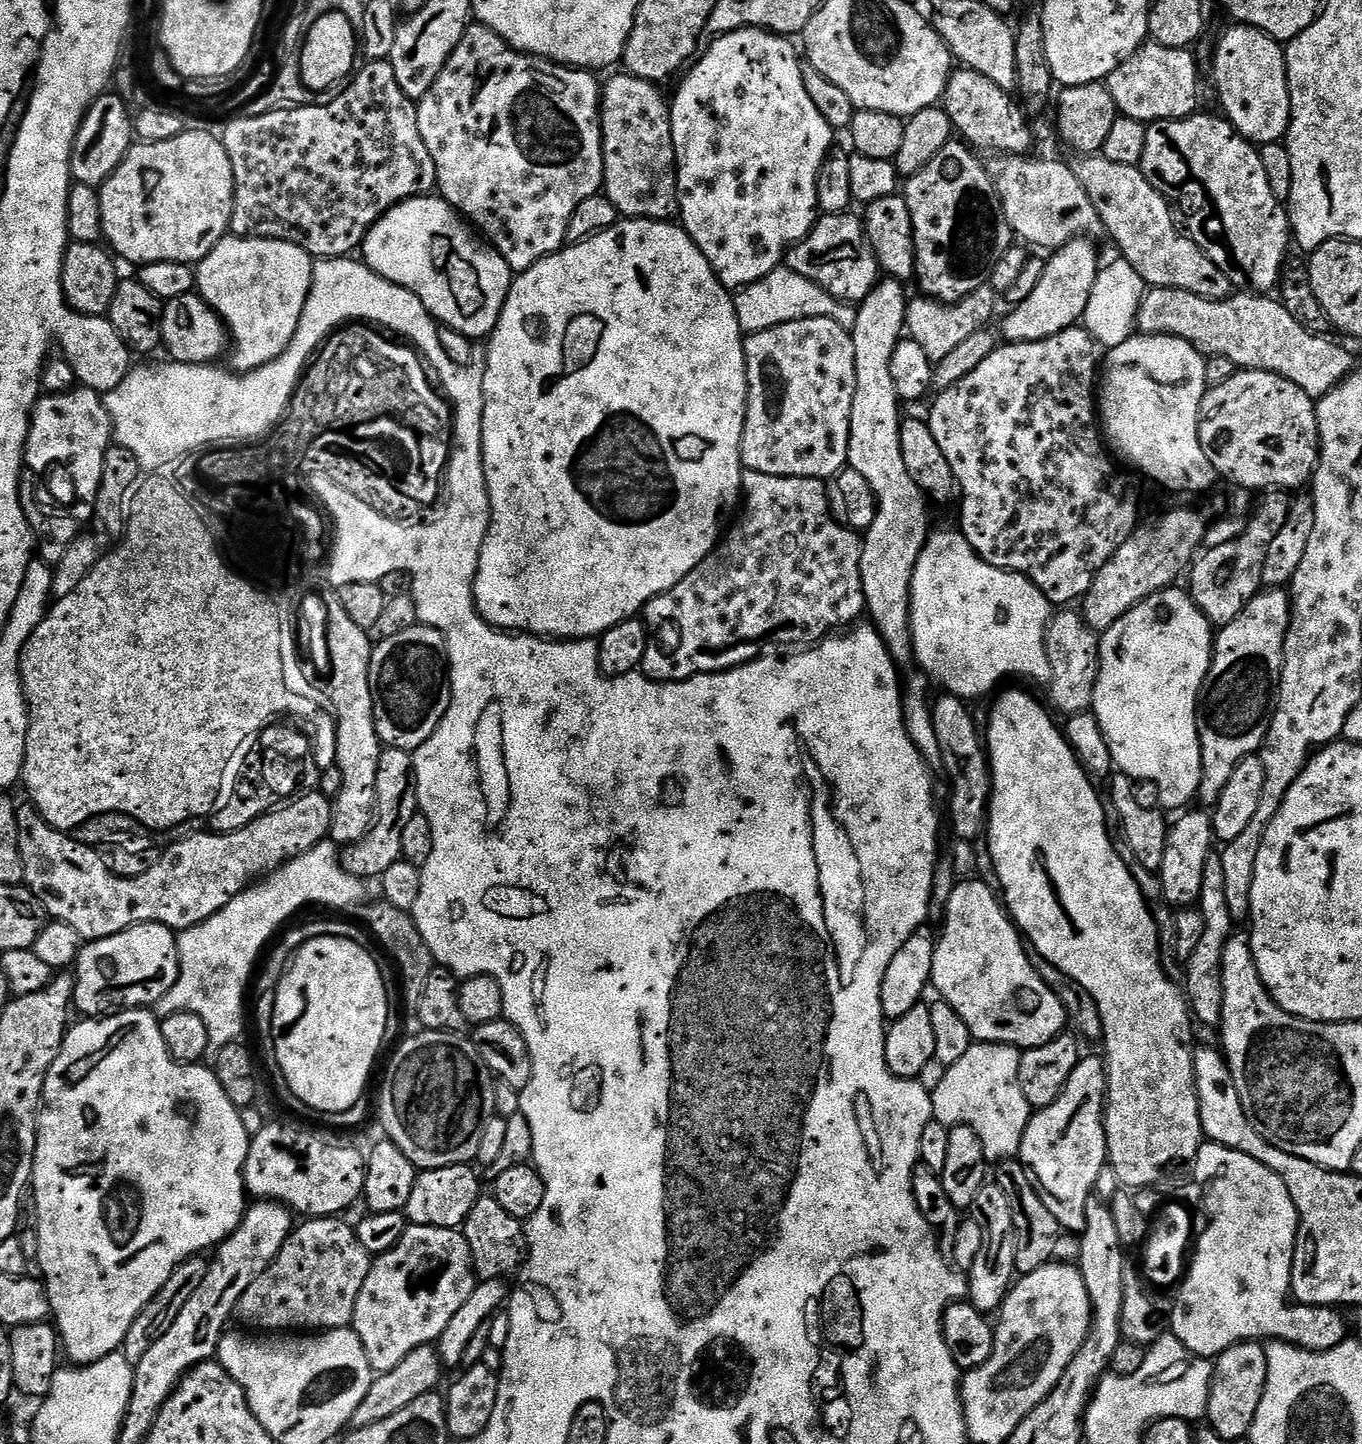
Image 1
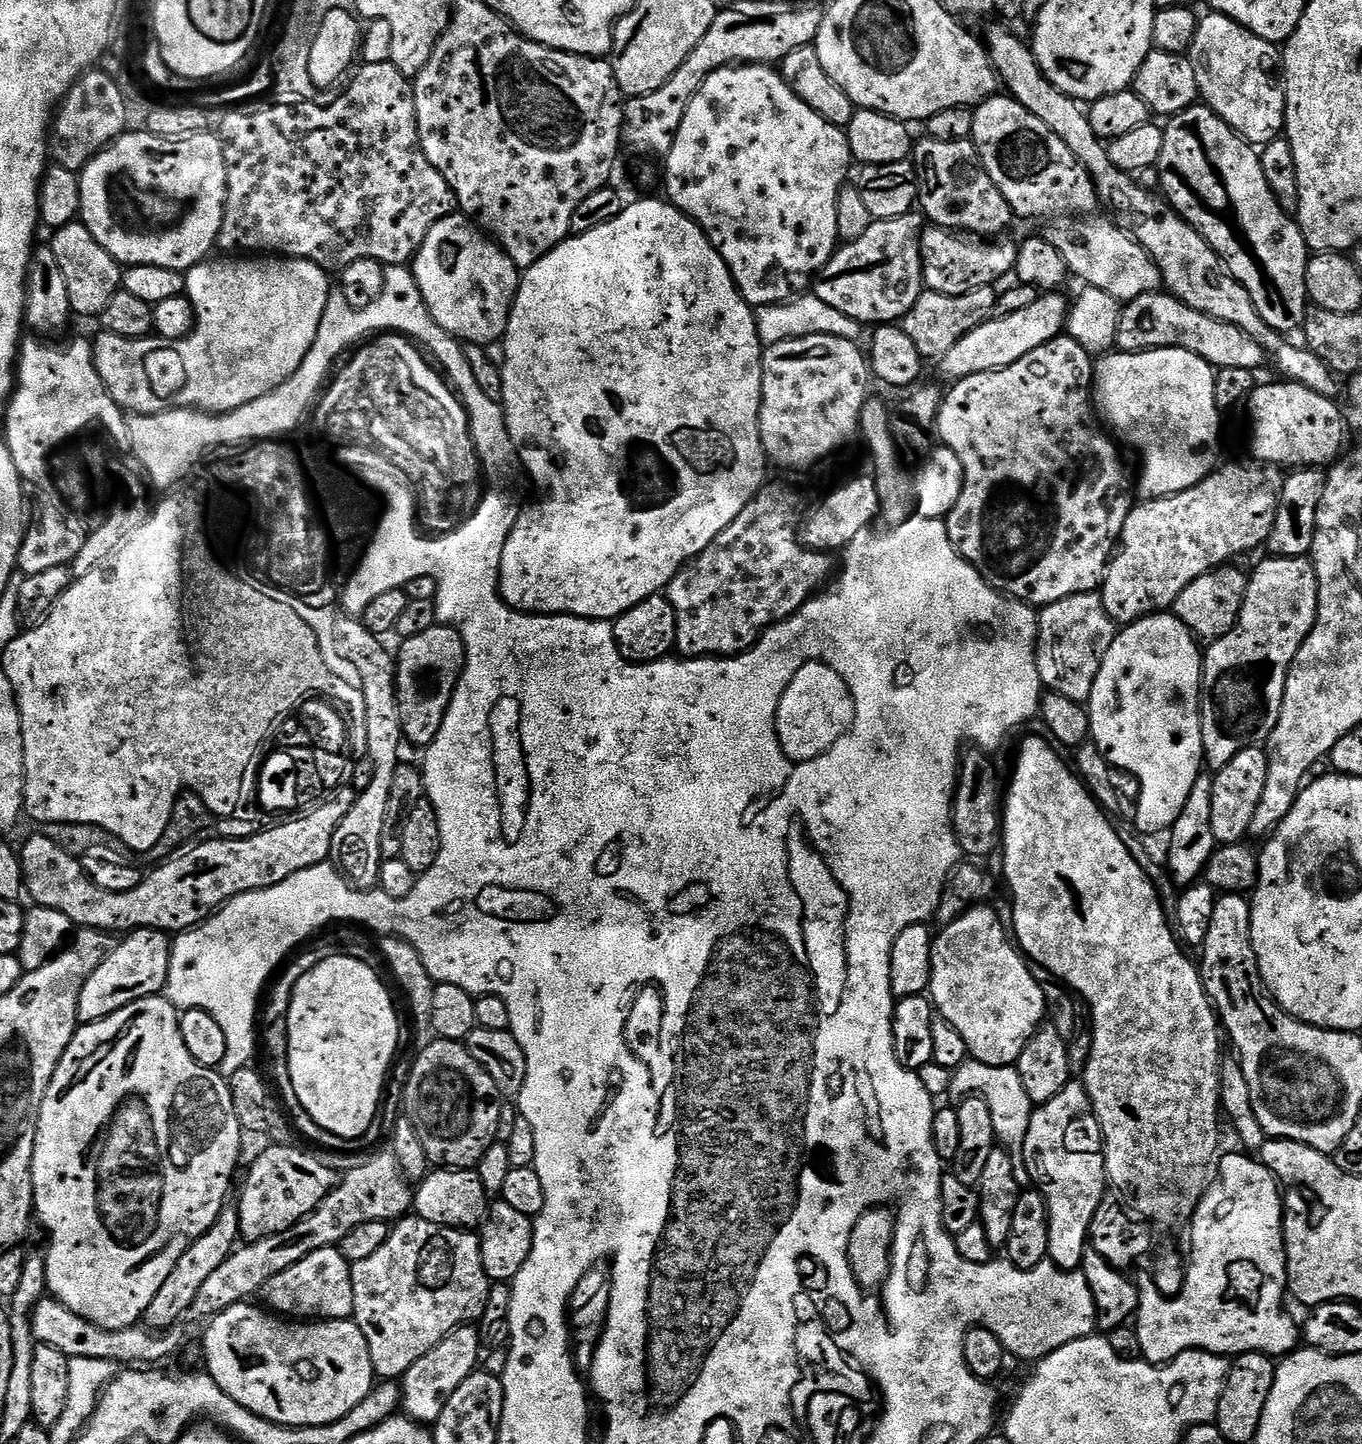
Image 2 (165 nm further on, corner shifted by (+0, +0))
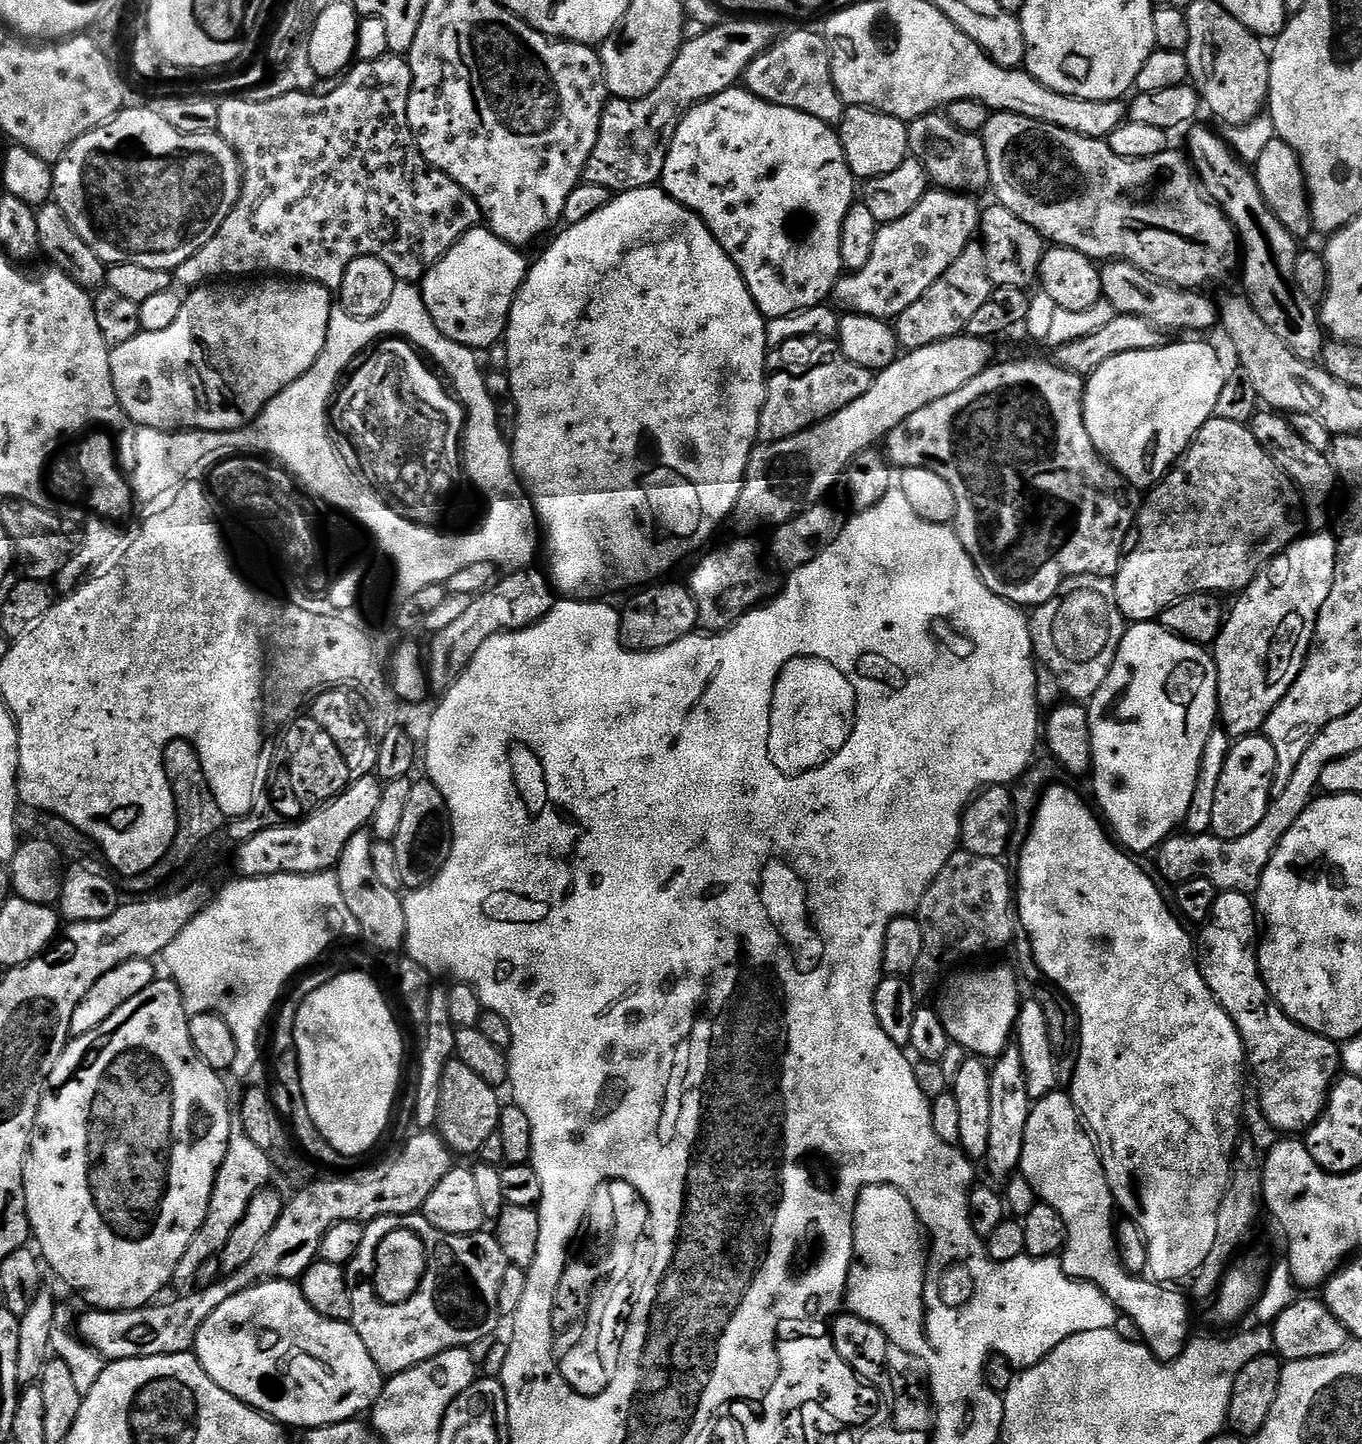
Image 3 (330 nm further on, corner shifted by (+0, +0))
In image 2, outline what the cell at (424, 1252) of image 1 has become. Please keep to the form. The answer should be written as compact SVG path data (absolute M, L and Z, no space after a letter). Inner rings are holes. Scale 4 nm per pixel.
M412 1214L407 1218L401 1219L389 1231L386 1242L382 1242L382 1247L375 1254L370 1254L370 1258L362 1258L362 1262L352 1265L352 1285L354 1286L354 1310L352 1311L352 1316L366 1338L366 1346L370 1350L372 1369L375 1370L377 1377L392 1382L397 1378L403 1377L404 1372L410 1370L410 1366L414 1366L414 1362L418 1362L418 1358L430 1354L430 1350L434 1350L434 1346L438 1346L438 1342L445 1340L455 1328L475 1325L481 1319L486 1310L490 1281L486 1270L482 1266L480 1237L475 1231L443 1228L434 1222L426 1222L421 1216Z

